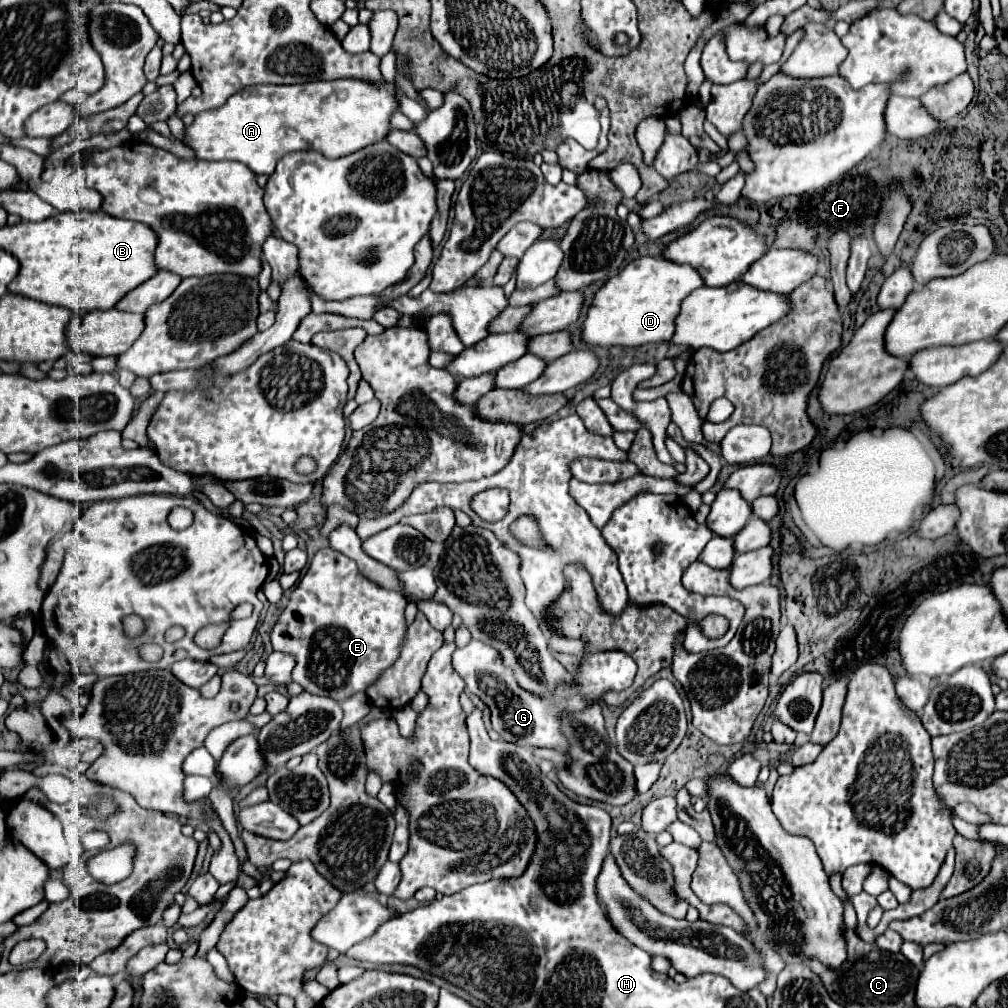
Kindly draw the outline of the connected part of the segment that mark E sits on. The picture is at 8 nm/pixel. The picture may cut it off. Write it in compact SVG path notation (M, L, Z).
M320 549L304 577L290 593L286 609L280 613L276 625L270 631L270 643L274 651L294 655L296 667L292 671L292 681L300 683L304 691L312 695L330 697L342 703L354 693L366 691L366 687L378 681L386 667L396 663L398 653L402 651L402 643L406 641L404 607L406 599L400 593L388 591L366 579L350 557L334 549Z

